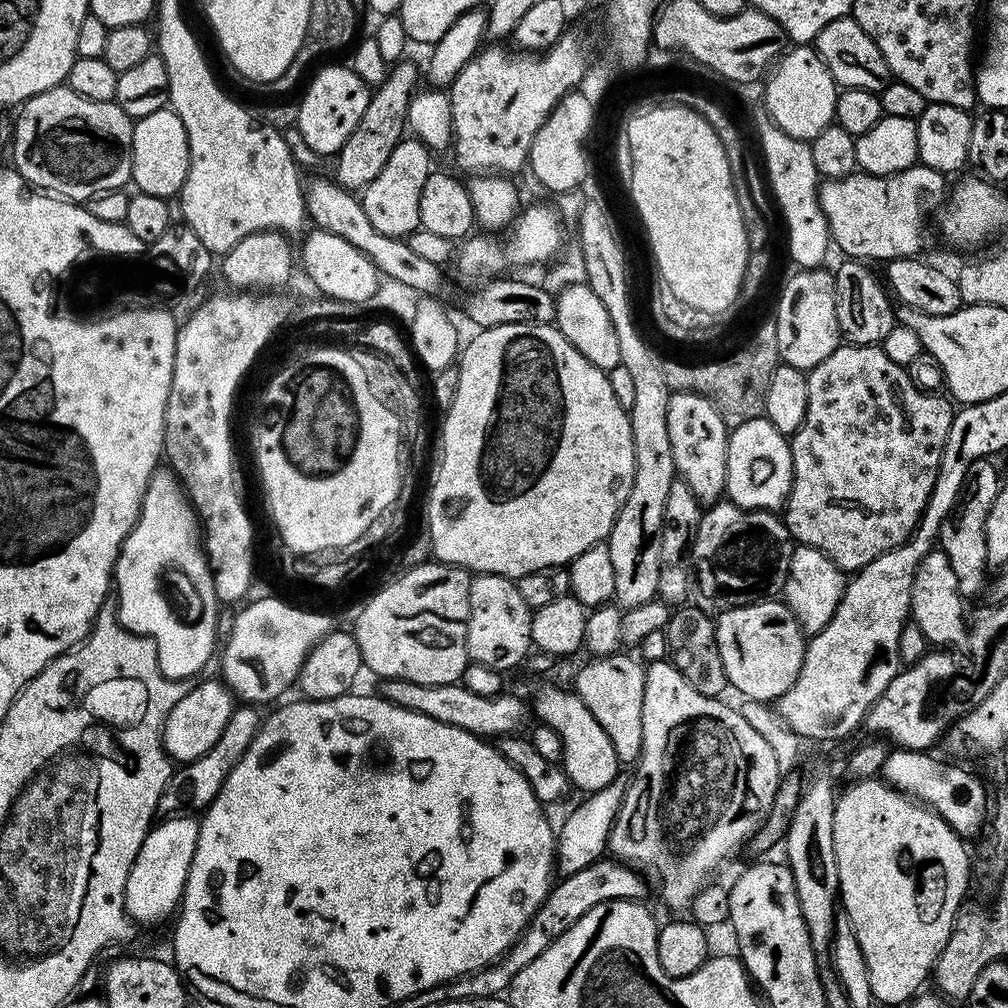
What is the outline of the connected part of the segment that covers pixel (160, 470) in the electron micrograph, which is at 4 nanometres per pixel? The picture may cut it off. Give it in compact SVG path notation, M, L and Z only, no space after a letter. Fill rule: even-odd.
M157 467L156 473L150 478L148 492L144 495L144 501L140 507L140 517L136 519L136 525L132 527L132 533L125 538L123 547L120 548L120 557L116 560L114 569L114 592L120 595L118 599L118 615L120 625L128 632L133 632L139 636L149 636L156 645L163 645L163 640L167 638L168 632L176 635L176 640L180 644L192 644L192 648L202 655L208 656L216 648L216 587L212 581L212 570L208 567L208 557L202 547L202 532L198 527L198 517L196 509L192 507L192 501L188 499L187 492L184 491L183 484L176 479L175 472L167 467ZM164 568L181 568L188 575L190 583L196 587L196 592L200 595L200 600L204 603L204 613L200 616L197 624L187 624L184 620L176 617L174 609L168 605L168 600L164 597L164 592L160 589L160 575Z

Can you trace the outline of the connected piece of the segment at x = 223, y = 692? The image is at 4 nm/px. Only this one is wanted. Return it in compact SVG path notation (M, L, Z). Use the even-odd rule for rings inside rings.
M216 680L193 683L186 698L182 698L182 702L178 702L164 719L164 729L160 735L164 743L164 753L177 765L189 764L194 759L202 758L218 742L222 730L225 730L231 718L234 693L227 684Z

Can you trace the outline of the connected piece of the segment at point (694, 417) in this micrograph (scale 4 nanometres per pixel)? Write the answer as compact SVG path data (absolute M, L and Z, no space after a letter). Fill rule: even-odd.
M674 392L666 406L666 431L670 433L670 450L674 454L674 466L679 479L699 500L701 505L711 506L725 495L726 458L730 429L722 414L705 396L696 392Z

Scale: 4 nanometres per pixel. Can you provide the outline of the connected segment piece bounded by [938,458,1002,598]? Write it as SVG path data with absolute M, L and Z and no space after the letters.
M985 458L970 466L962 482L960 497L940 528L939 547L950 558L950 566L954 566L954 575L958 577L958 590L965 598L972 598L983 590L984 579L989 572L986 558L986 518L990 518L990 506L994 506L994 498L998 498L1002 479L1002 473L992 463L991 459Z

